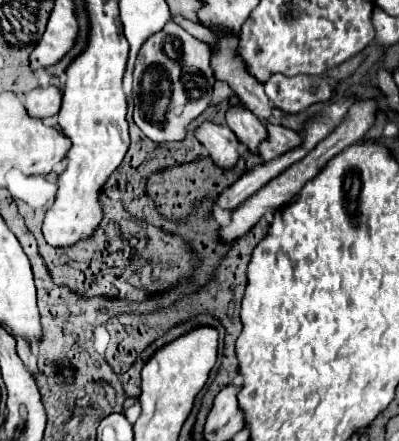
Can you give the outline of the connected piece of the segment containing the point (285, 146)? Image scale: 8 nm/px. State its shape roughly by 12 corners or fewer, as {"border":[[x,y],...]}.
{"border":[[269,124],[259,156],[265,162],[303,142],[295,130]]}

